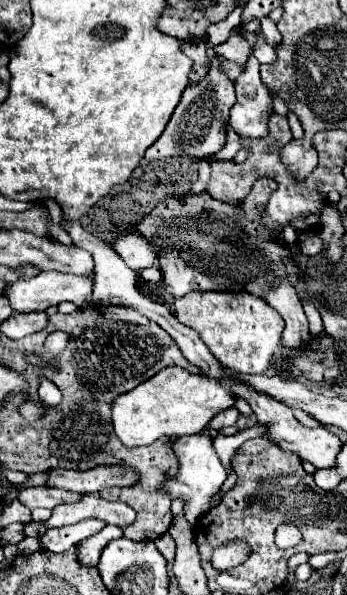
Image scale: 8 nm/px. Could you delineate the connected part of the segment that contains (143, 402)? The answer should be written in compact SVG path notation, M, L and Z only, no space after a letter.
M166 368L160 370L150 380L142 382L134 390L120 394L112 402L112 424L118 440L126 448L140 448L148 446L162 436L186 436L202 432L210 418L224 408L234 406L230 388L224 384L216 384L200 374L190 374L182 368Z

